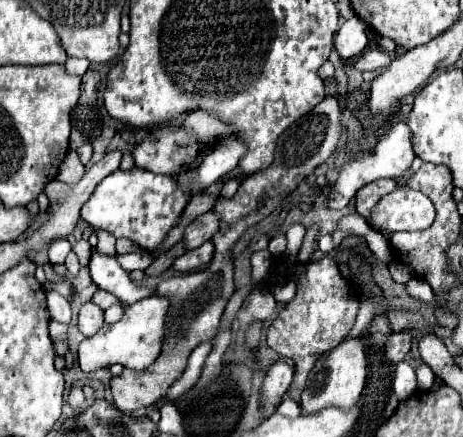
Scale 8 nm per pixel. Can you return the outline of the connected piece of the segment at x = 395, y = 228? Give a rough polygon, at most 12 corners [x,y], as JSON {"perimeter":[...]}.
{"perimeter":[[407,185],[381,197],[369,225],[385,239],[433,223],[431,199]]}

